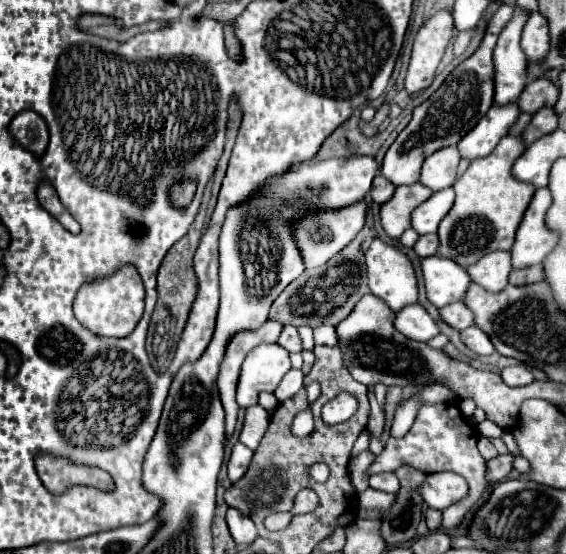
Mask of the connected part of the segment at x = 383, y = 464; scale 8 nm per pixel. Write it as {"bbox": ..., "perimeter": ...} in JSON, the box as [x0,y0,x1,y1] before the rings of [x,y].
{"bbox":[366,404,488,530],"perimeter":[[[424,404],[418,410],[418,416],[410,428],[410,432],[404,438],[390,438],[388,444],[384,446],[382,454],[376,456],[372,466],[368,468],[366,476],[378,474],[378,472],[394,472],[402,464],[408,464],[412,468],[418,468],[422,472],[442,472],[442,470],[452,470],[462,474],[468,484],[470,484],[470,494],[444,510],[444,530],[454,530],[462,524],[464,516],[478,504],[482,498],[484,490],[488,488],[486,480],[486,460],[480,460],[480,452],[476,448],[476,432],[464,422],[462,414],[458,408],[450,408],[448,404]]]}

